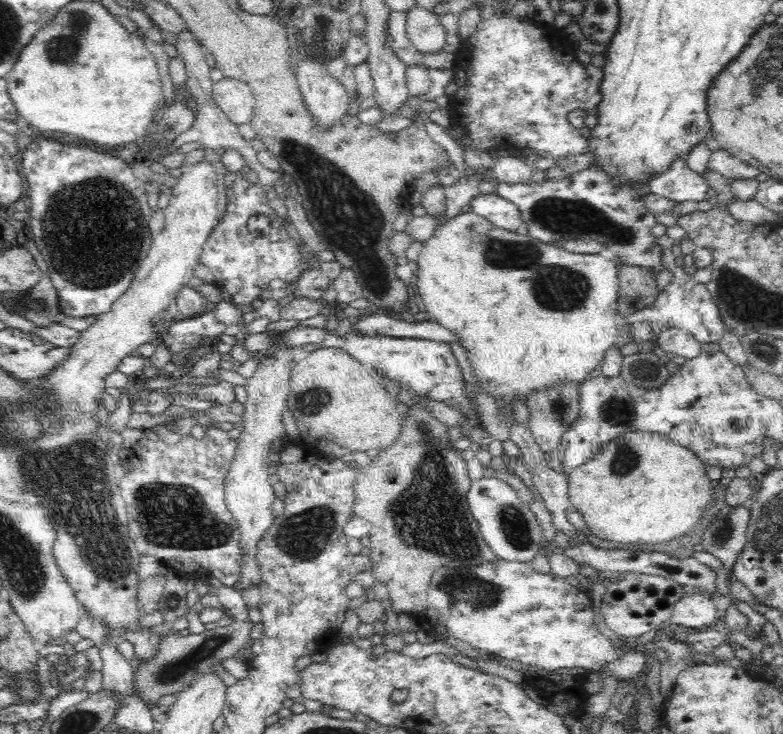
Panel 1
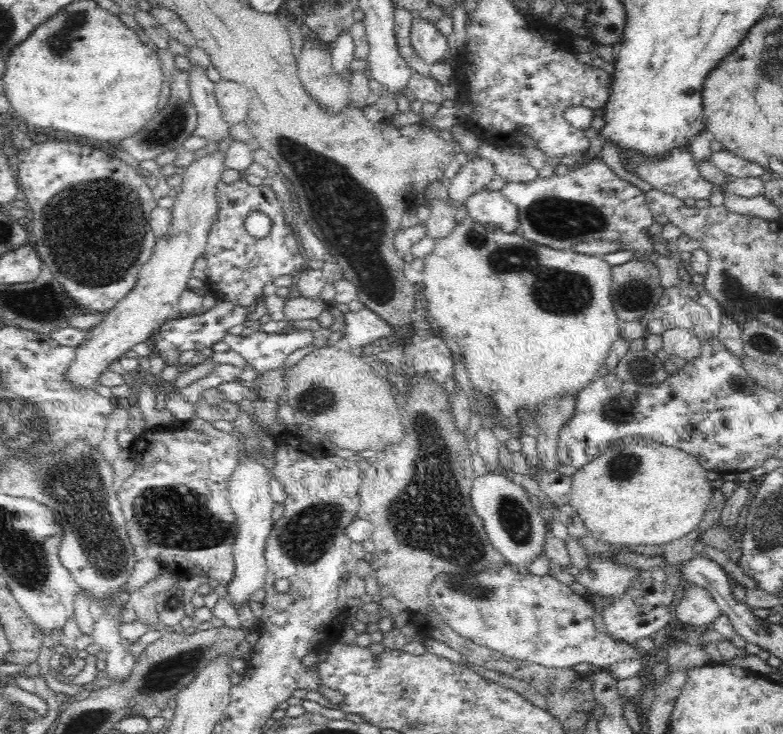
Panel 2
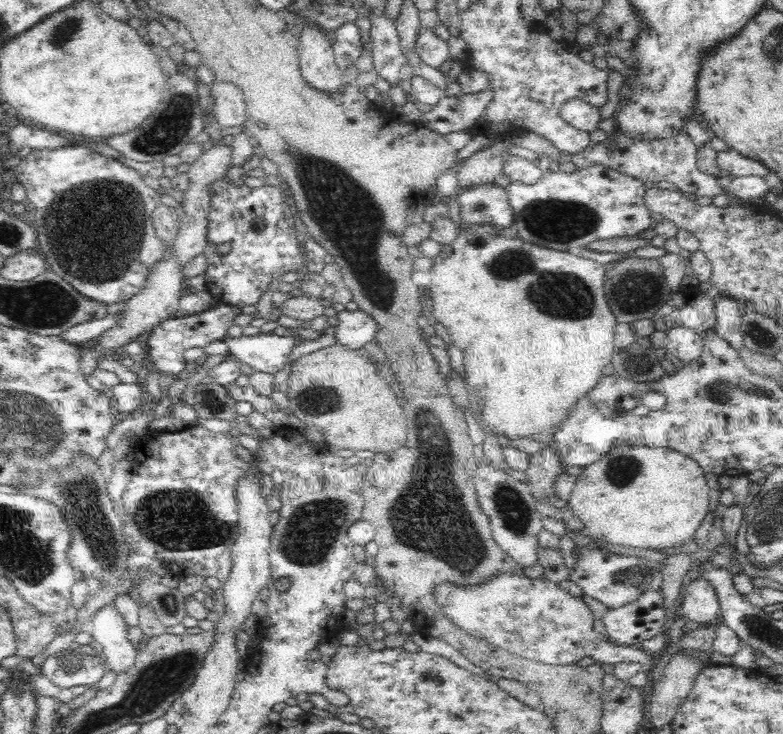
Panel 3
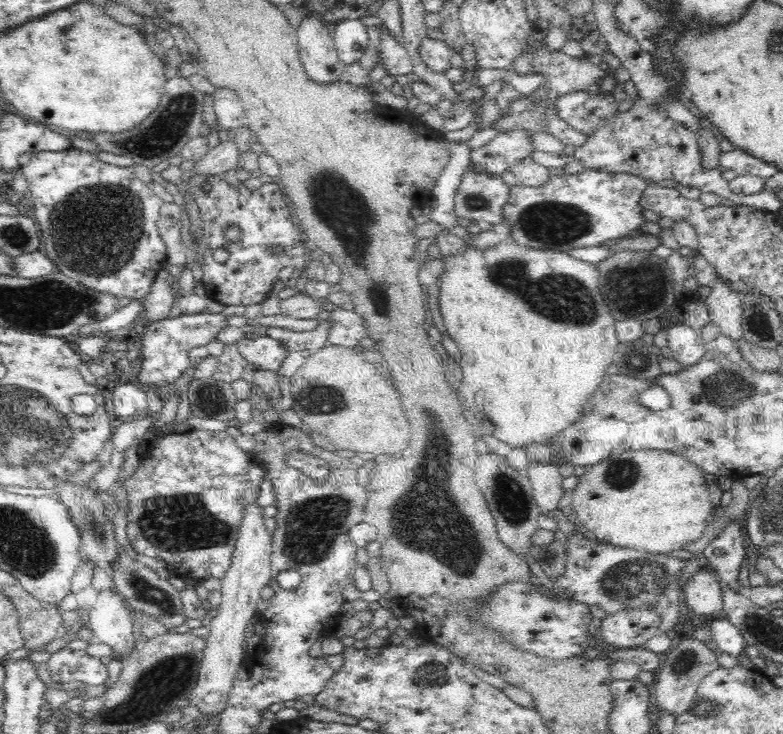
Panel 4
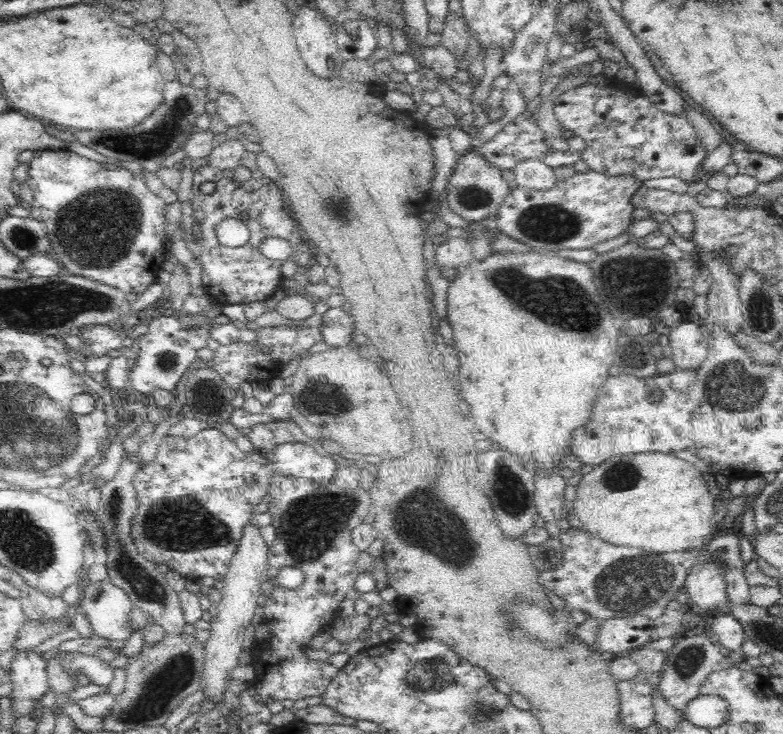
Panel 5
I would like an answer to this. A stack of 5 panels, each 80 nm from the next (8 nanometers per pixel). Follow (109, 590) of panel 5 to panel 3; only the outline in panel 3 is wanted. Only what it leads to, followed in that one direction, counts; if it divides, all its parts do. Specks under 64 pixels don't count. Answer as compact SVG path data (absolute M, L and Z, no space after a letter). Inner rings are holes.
M114 604L103 606L86 622L81 632L92 635L95 646L103 648L102 655L107 659L108 668L117 675L132 668L136 650L127 638L129 626Z

